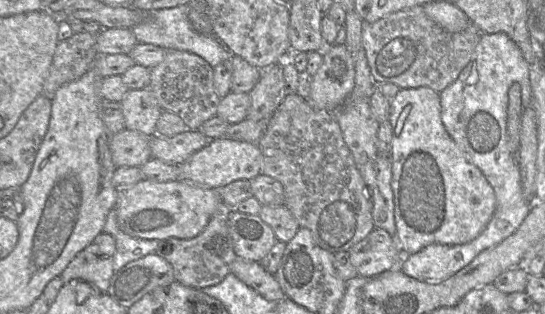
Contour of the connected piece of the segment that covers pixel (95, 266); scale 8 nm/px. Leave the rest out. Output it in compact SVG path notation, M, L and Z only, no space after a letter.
M100 233L67 265L61 279L67 283L79 279L90 283L98 291L107 293L114 274L113 259L116 252L115 238L108 233Z

